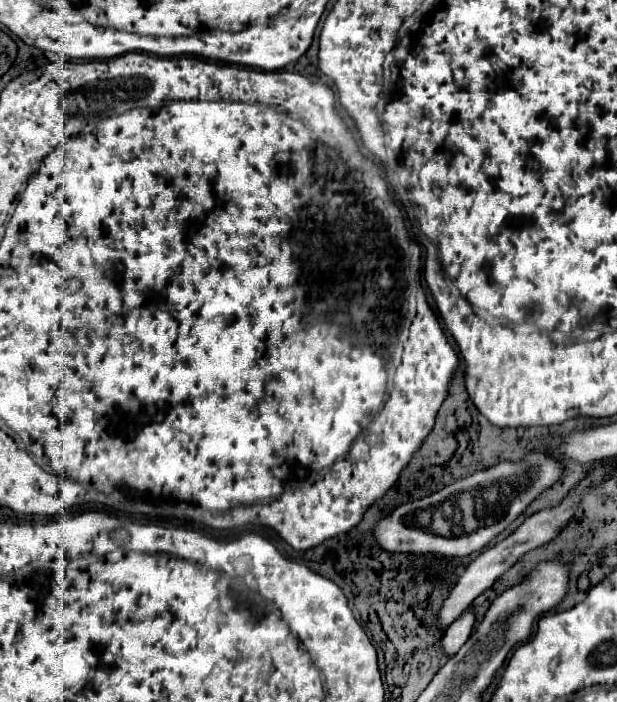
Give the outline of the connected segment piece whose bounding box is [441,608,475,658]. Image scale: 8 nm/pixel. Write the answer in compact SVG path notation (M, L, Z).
M469 608L457 618L457 622L453 622L445 630L445 634L441 638L441 648L443 648L445 656L451 658L457 654L457 650L467 642L469 634L473 630L473 624L475 624L475 614L473 614L473 608Z

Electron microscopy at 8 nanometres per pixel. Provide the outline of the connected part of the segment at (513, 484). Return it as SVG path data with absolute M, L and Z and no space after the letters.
M539 450L527 454L519 462L501 462L489 470L445 486L427 498L395 508L375 524L375 542L387 552L437 552L443 556L467 556L481 550L491 538L501 534L525 510L525 506L559 476L559 462L551 454L545 460L545 452Z

